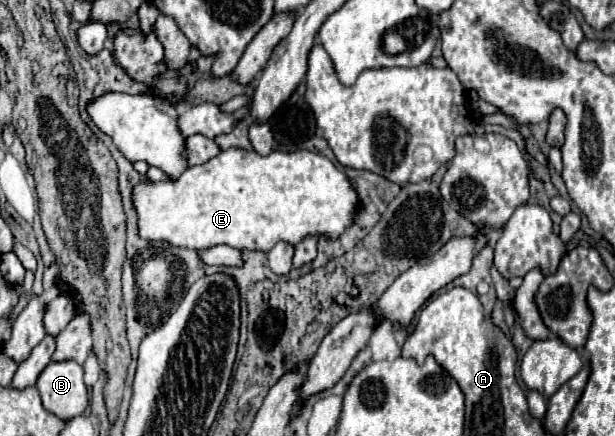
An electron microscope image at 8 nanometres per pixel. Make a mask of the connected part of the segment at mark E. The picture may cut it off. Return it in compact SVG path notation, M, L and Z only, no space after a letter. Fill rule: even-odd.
M228 148L206 164L188 168L176 182L146 182L134 188L140 236L144 240L166 240L174 246L198 252L218 244L226 244L236 250L270 252L278 242L296 246L306 236L326 236L336 240L354 224L358 204L358 192L350 184L350 178L326 156L308 150L270 152L268 156L260 156L254 150Z

